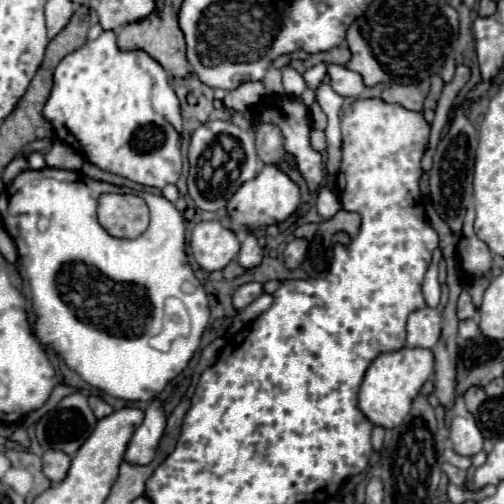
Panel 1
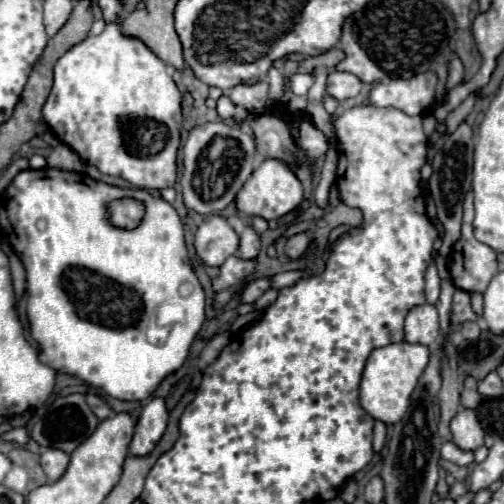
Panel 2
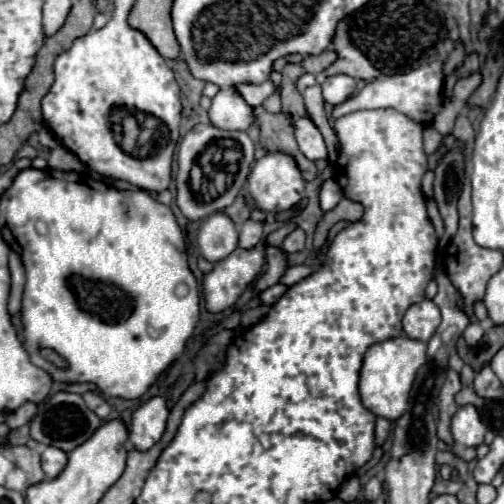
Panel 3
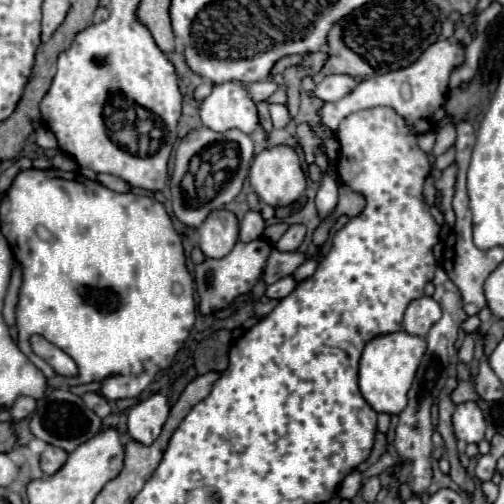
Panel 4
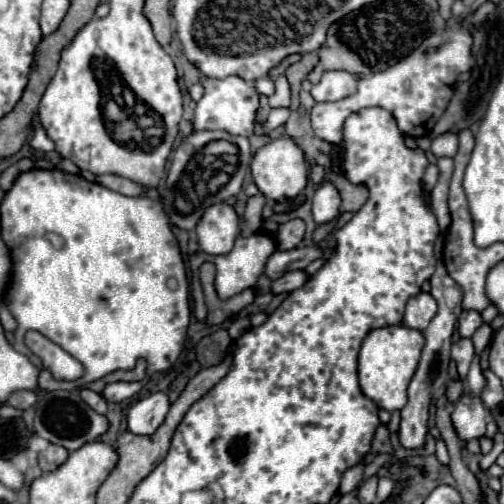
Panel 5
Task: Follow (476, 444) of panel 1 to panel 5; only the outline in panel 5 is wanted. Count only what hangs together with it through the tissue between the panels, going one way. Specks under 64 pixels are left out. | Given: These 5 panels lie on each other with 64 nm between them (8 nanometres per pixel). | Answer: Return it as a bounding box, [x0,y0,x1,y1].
[452,394,486,440]

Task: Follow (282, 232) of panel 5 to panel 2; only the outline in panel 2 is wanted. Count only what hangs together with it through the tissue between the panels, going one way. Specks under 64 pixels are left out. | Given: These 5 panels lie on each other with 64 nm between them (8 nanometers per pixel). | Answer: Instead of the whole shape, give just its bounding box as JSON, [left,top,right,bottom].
[284,234,310,260]

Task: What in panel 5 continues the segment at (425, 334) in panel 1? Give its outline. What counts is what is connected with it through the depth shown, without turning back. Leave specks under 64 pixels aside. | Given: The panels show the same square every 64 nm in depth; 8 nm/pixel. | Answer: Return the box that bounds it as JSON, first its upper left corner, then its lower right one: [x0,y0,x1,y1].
[404,292,438,332]

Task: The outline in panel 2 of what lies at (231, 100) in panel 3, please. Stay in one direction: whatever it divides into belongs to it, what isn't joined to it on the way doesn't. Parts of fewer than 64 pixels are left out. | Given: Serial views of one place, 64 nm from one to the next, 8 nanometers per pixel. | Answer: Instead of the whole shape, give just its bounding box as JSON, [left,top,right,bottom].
[218,94,246,122]

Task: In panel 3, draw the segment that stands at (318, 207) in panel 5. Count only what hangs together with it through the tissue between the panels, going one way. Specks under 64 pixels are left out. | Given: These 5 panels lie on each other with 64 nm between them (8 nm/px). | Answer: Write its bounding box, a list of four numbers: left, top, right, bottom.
[320,180,342,210]

